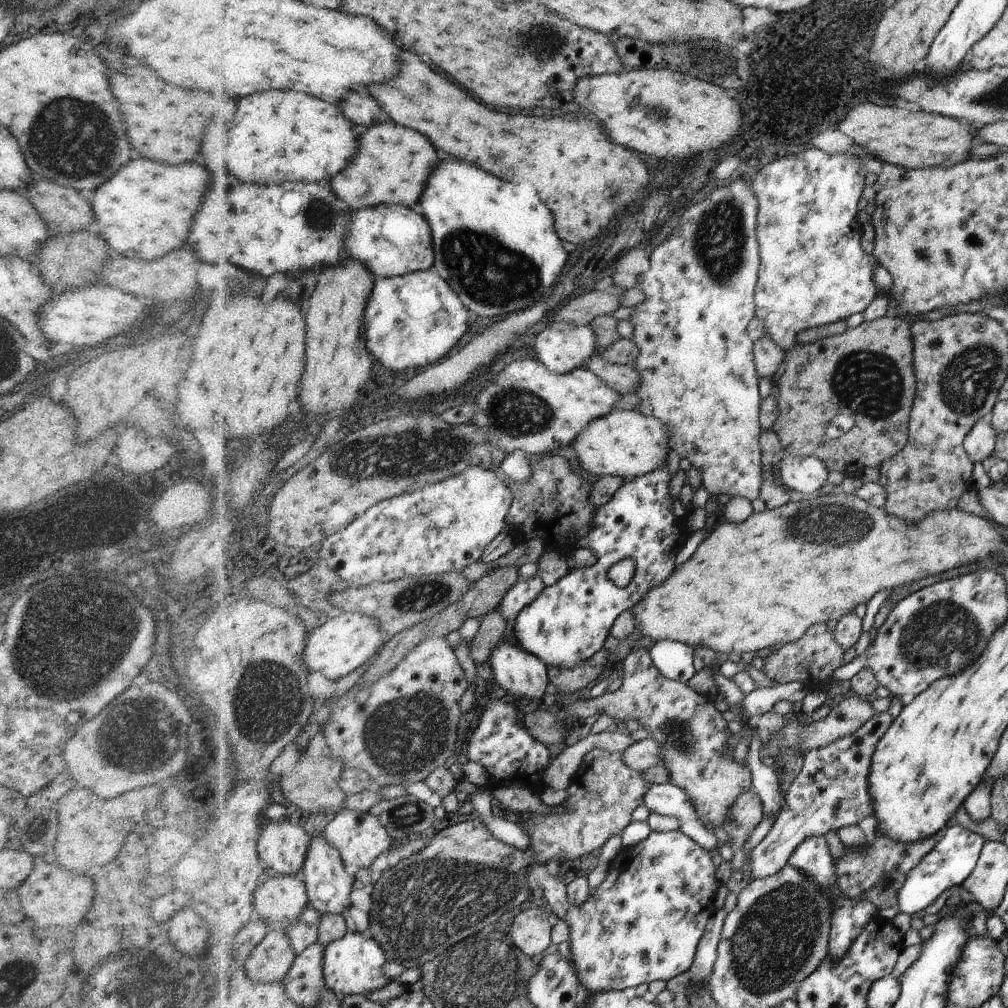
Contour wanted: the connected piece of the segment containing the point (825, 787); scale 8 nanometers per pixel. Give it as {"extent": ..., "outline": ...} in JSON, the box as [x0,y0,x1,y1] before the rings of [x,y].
{"extent":[750,712,892,879],"outline":[[[887,712],[876,714],[852,734],[806,752],[800,773],[785,792],[783,807],[773,827],[762,842],[750,851],[752,878],[763,879],[778,873],[807,839],[858,825],[866,816],[873,814],[870,795],[871,758],[892,721]]]}

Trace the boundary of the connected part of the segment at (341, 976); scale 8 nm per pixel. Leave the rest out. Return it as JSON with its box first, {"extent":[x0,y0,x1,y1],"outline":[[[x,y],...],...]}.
{"extent":[325,931,392,998],"outline":[[[350,931],[343,939],[334,941],[327,948],[325,956],[327,986],[342,998],[376,993],[392,983],[392,979],[384,972],[384,966],[389,961],[384,947],[374,937]]]}

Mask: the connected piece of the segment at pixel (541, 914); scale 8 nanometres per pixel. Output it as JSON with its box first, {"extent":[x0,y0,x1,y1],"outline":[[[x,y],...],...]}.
{"extent":[509,908,553,956],"outline":[[[529,908],[514,918],[509,935],[524,954],[542,956],[548,947],[552,947],[550,930],[553,926],[548,921],[548,913],[543,908]]]}

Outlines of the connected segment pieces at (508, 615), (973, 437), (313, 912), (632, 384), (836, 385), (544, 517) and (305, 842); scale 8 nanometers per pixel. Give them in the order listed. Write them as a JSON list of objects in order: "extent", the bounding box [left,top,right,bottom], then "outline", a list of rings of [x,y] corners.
[{"extent":[498,576,545,622],"outline":[[[538,576],[520,578],[501,600],[498,606],[500,614],[506,622],[514,620],[525,606],[538,598],[545,587],[543,580]]]},{"extent":[963,417,999,463],"outline":[[[989,417],[980,420],[967,434],[963,442],[964,450],[974,462],[982,463],[995,452],[998,434],[999,432],[991,425]]]},{"extent":[288,906,323,955],"outline":[[[314,906],[308,907],[303,917],[295,925],[288,928],[288,932],[293,940],[293,947],[297,950],[298,955],[319,942],[323,915]]]},{"extent":[583,353,641,395],"outline":[[[601,353],[593,355],[583,366],[621,394],[632,395],[641,383],[640,373],[633,366],[608,362]]]},{"extent":[772,314,917,472],"outline":[[[887,314],[873,321],[863,321],[859,326],[849,328],[841,335],[827,337],[817,342],[804,344],[786,353],[786,371],[780,378],[778,401],[778,418],[772,426],[772,430],[778,435],[780,442],[783,444],[786,452],[810,456],[813,453],[821,457],[821,461],[828,470],[838,470],[845,472],[848,466],[860,466],[860,468],[877,467],[884,461],[890,461],[895,454],[903,450],[907,444],[908,433],[910,432],[910,414],[914,404],[915,393],[917,391],[917,382],[915,371],[913,370],[914,344],[911,330],[911,323],[902,317],[894,317]]]},{"extent":[505,455,597,556],"outline":[[[527,455],[532,460],[532,474],[522,482],[514,482],[505,476],[507,486],[515,493],[515,501],[507,514],[511,527],[519,526],[522,538],[543,540],[544,552],[556,551],[566,556],[567,551],[576,549],[575,541],[588,537],[594,526],[597,506],[588,499],[592,482],[576,474],[570,462],[560,455]]]},{"extent":[258,821,313,876],"outline":[[[269,821],[258,842],[258,853],[264,864],[280,875],[300,876],[309,857],[313,837],[300,824]]]}]

